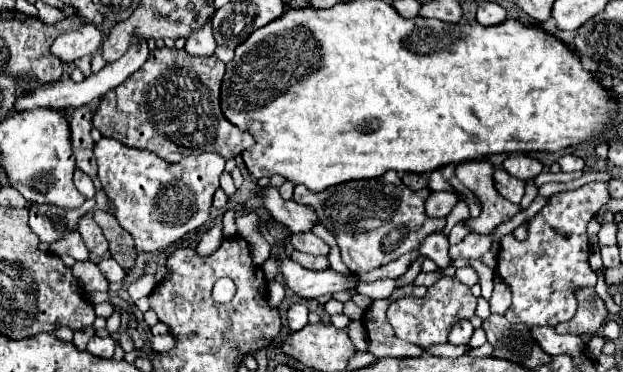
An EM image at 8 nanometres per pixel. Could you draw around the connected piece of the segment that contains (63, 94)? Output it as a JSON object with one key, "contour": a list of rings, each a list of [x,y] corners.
{"contour":[[[134,41],[134,45],[128,49],[128,53],[124,57],[120,57],[118,61],[114,61],[114,65],[106,65],[104,69],[100,69],[98,73],[92,73],[90,77],[86,77],[80,83],[76,83],[72,79],[62,79],[62,81],[56,81],[56,83],[46,83],[42,87],[38,87],[34,93],[18,99],[16,101],[16,111],[26,111],[26,109],[34,109],[34,107],[56,107],[56,109],[74,107],[76,109],[80,105],[86,105],[92,99],[102,97],[110,89],[122,85],[134,71],[138,71],[144,65],[144,61],[148,59],[148,55],[150,55],[150,51],[146,47],[146,41]]]}

